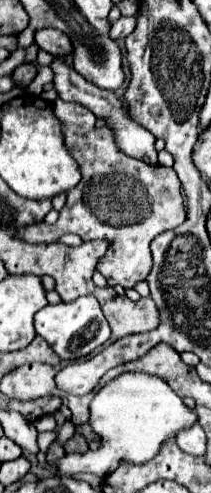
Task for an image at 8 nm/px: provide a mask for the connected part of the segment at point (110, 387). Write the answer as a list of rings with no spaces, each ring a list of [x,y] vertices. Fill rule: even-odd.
[[[123,373],[95,391],[95,399],[91,401],[89,425],[101,437],[101,447],[87,453],[67,453],[63,459],[57,459],[57,463],[49,463],[47,469],[55,475],[93,473],[107,477],[121,461],[147,463],[169,437],[175,437],[179,429],[195,421],[195,411],[187,409],[163,379],[143,373]]]

